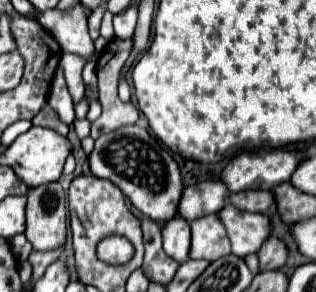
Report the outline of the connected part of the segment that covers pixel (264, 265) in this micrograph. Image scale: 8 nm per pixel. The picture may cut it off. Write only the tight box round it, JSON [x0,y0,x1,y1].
[259,237,289,271]

